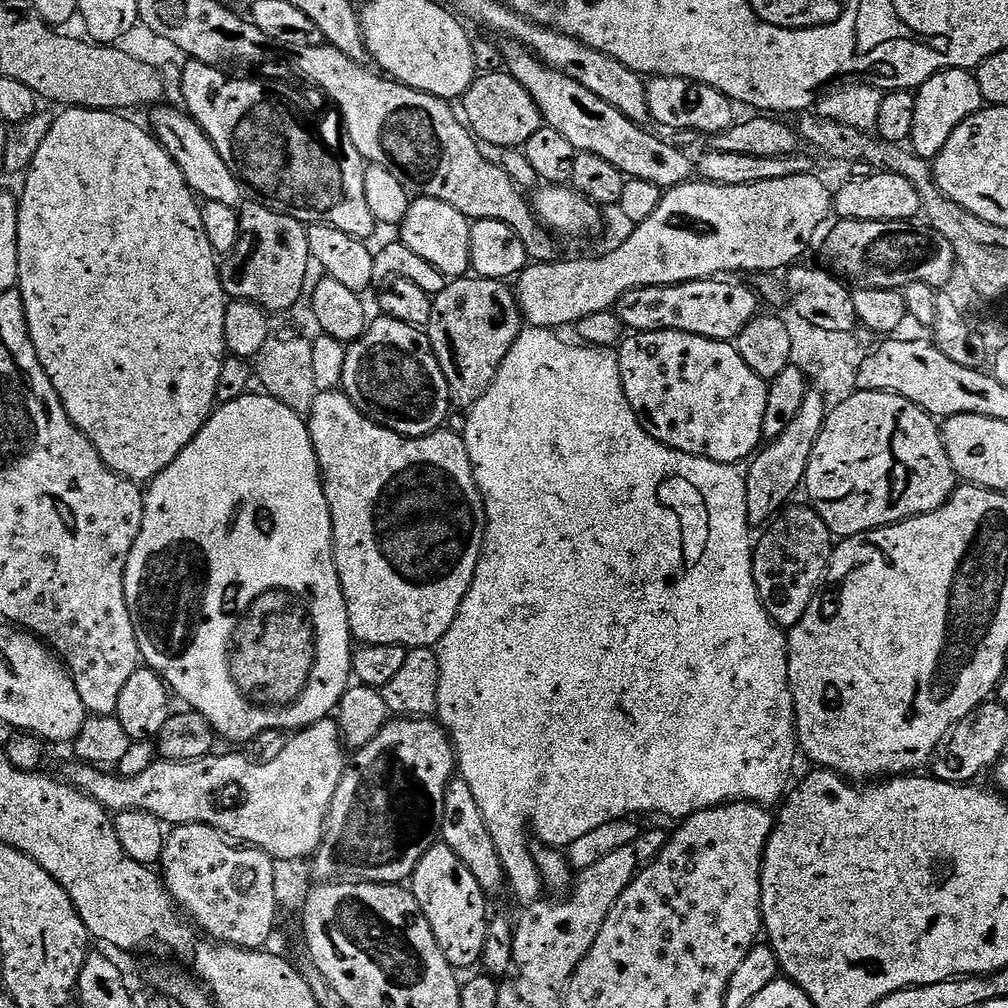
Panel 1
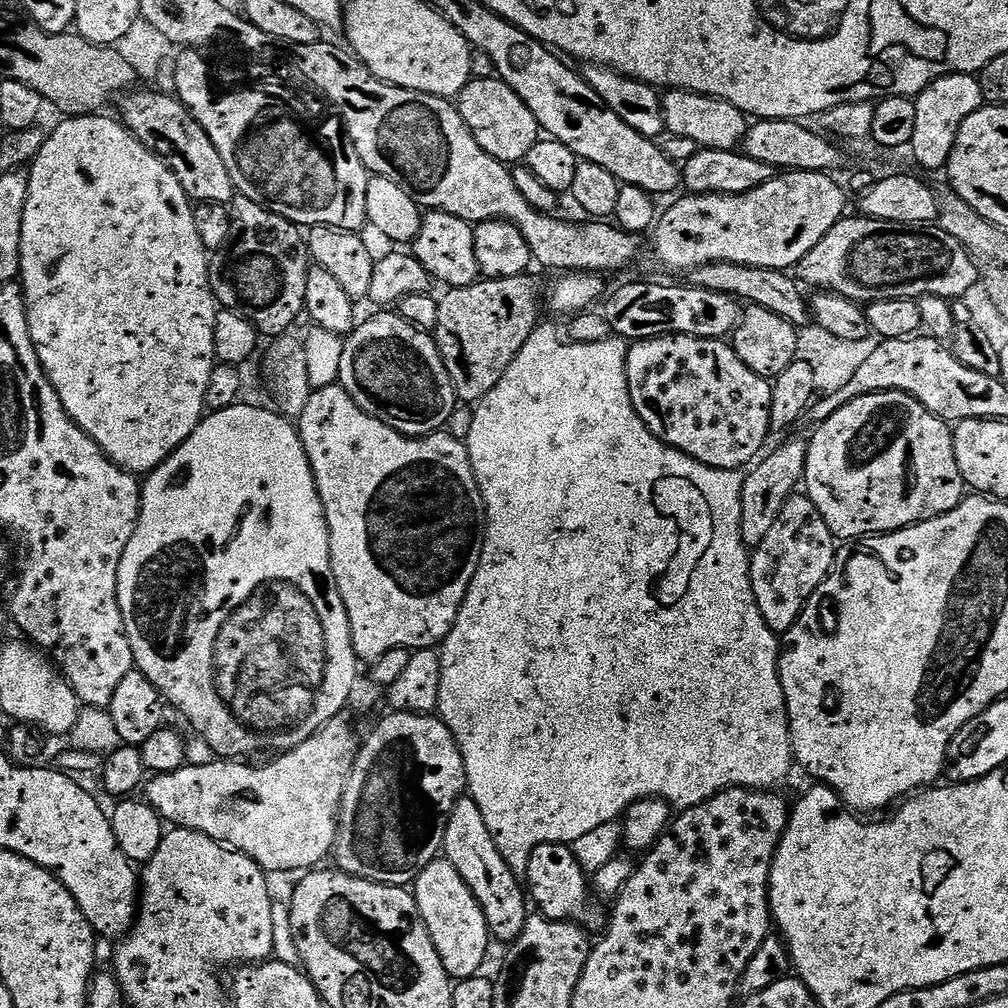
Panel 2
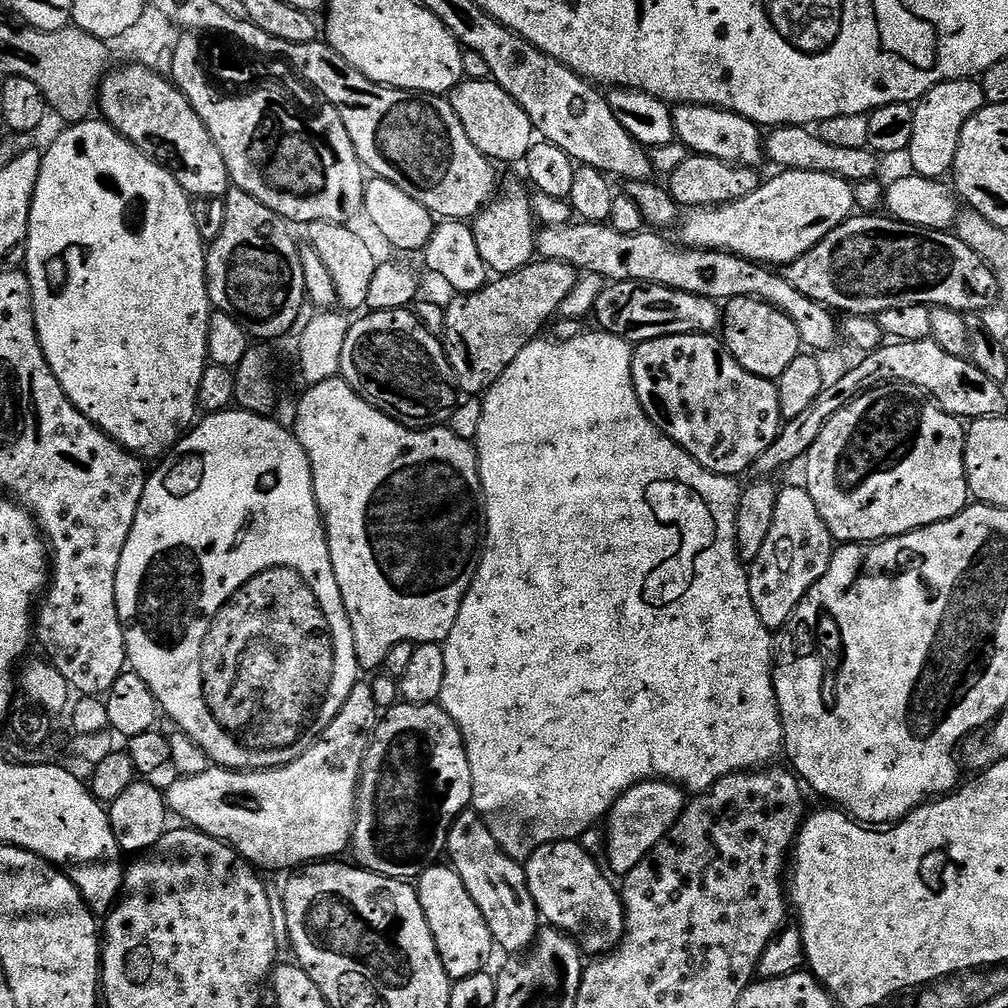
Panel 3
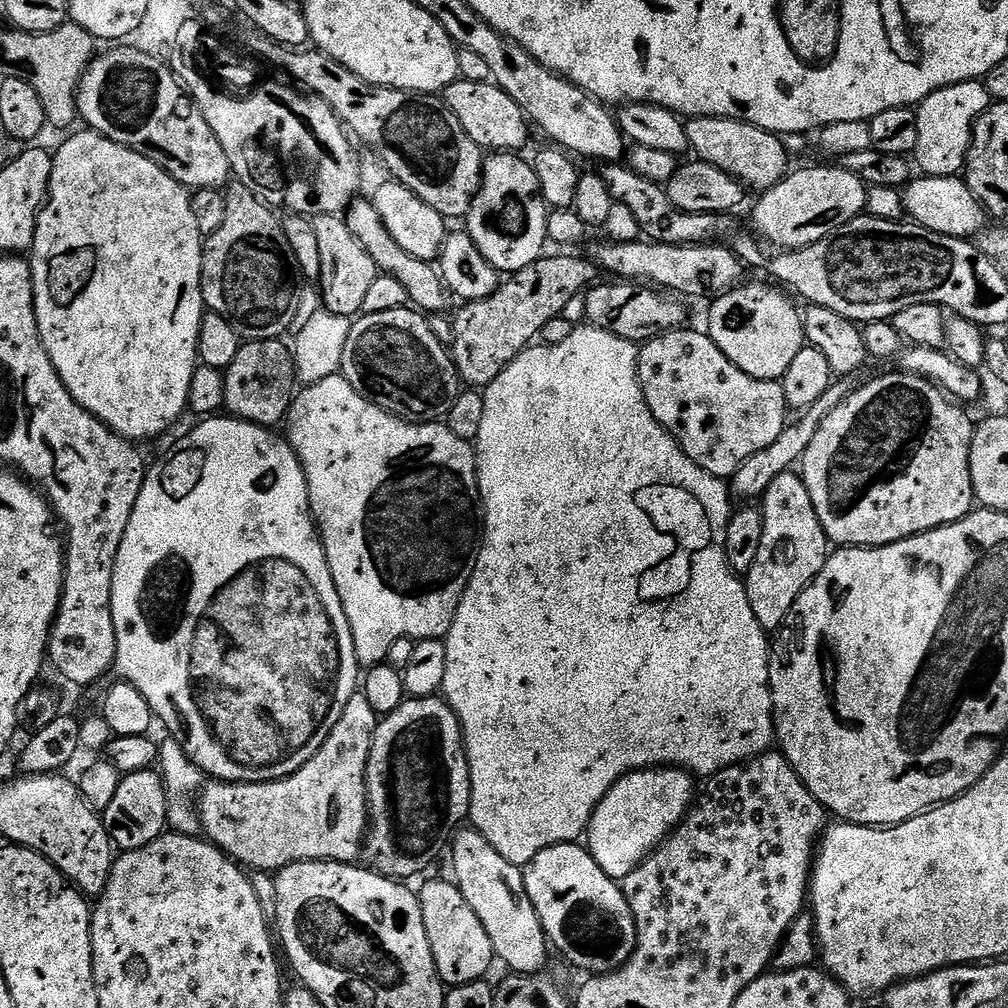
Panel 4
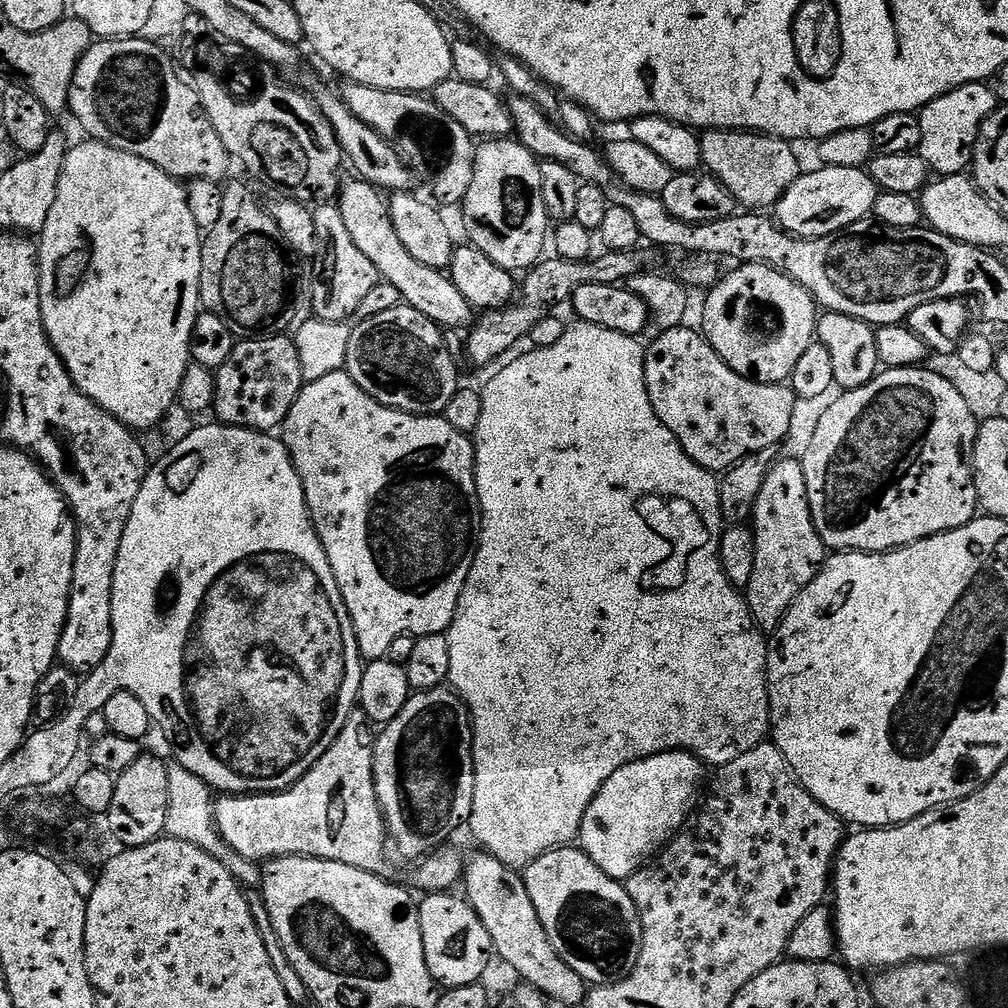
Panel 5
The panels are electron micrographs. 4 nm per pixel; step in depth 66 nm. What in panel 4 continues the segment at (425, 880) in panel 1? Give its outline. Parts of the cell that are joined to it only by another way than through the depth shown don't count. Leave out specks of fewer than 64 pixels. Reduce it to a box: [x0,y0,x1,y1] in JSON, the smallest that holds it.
[418,878,494,986]

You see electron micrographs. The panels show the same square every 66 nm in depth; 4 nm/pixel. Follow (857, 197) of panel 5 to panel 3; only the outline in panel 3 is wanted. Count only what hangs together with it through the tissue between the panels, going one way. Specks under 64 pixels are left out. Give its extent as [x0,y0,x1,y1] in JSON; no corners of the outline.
[679,170,856,266]

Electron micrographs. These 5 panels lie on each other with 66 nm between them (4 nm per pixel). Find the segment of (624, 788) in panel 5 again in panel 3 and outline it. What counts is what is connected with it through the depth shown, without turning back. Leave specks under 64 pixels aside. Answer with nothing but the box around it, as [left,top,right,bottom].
[607,778,686,874]

